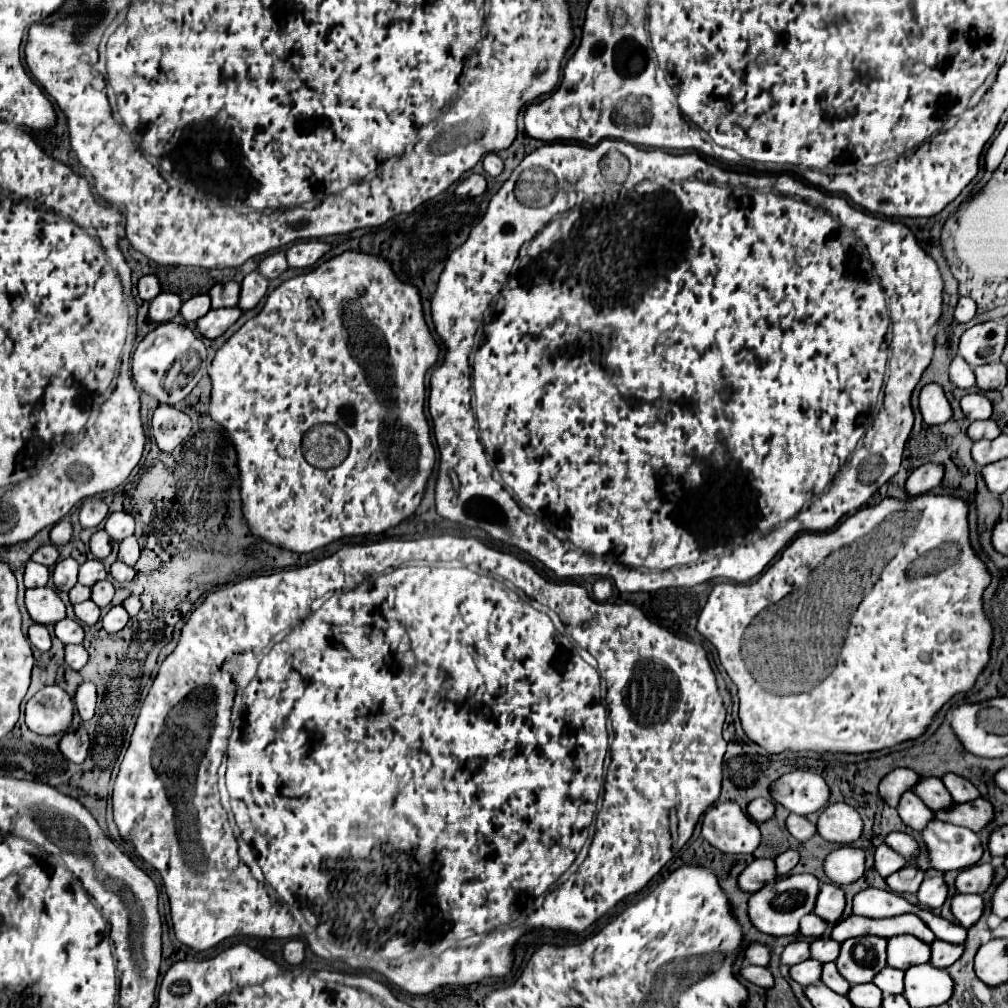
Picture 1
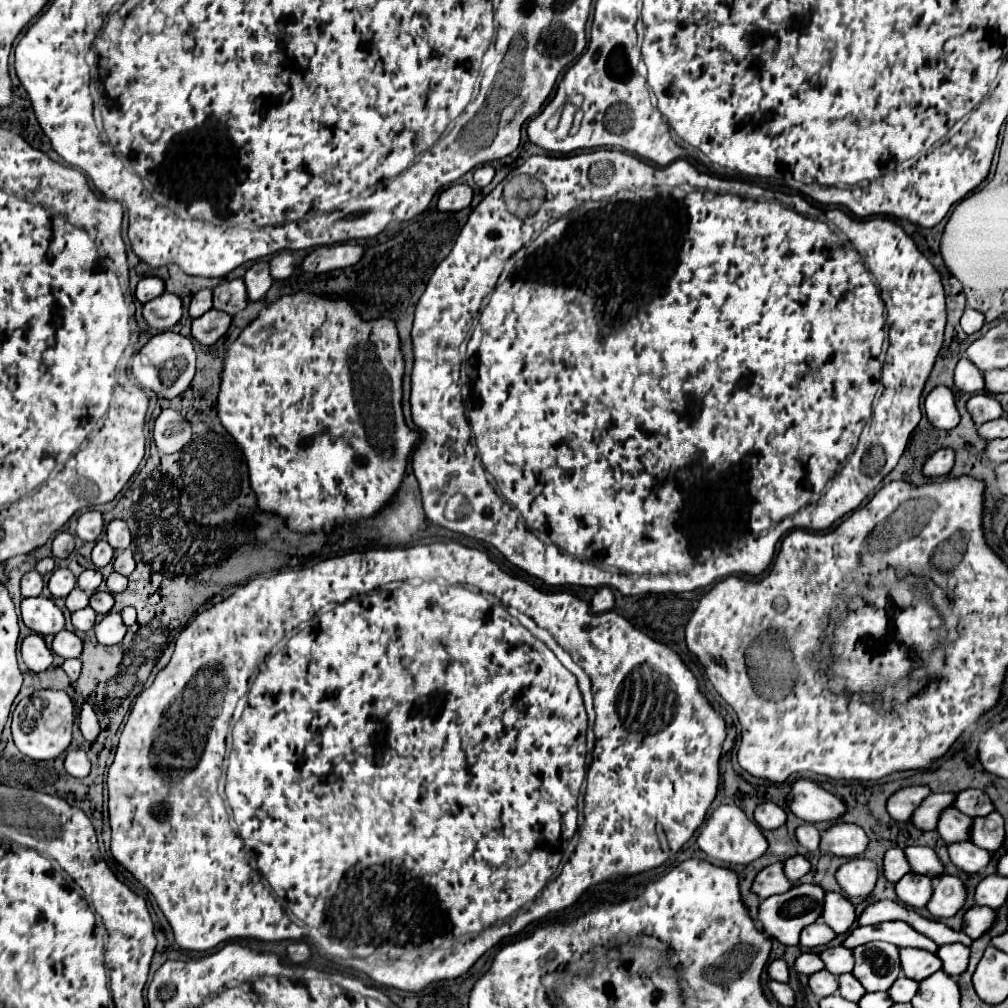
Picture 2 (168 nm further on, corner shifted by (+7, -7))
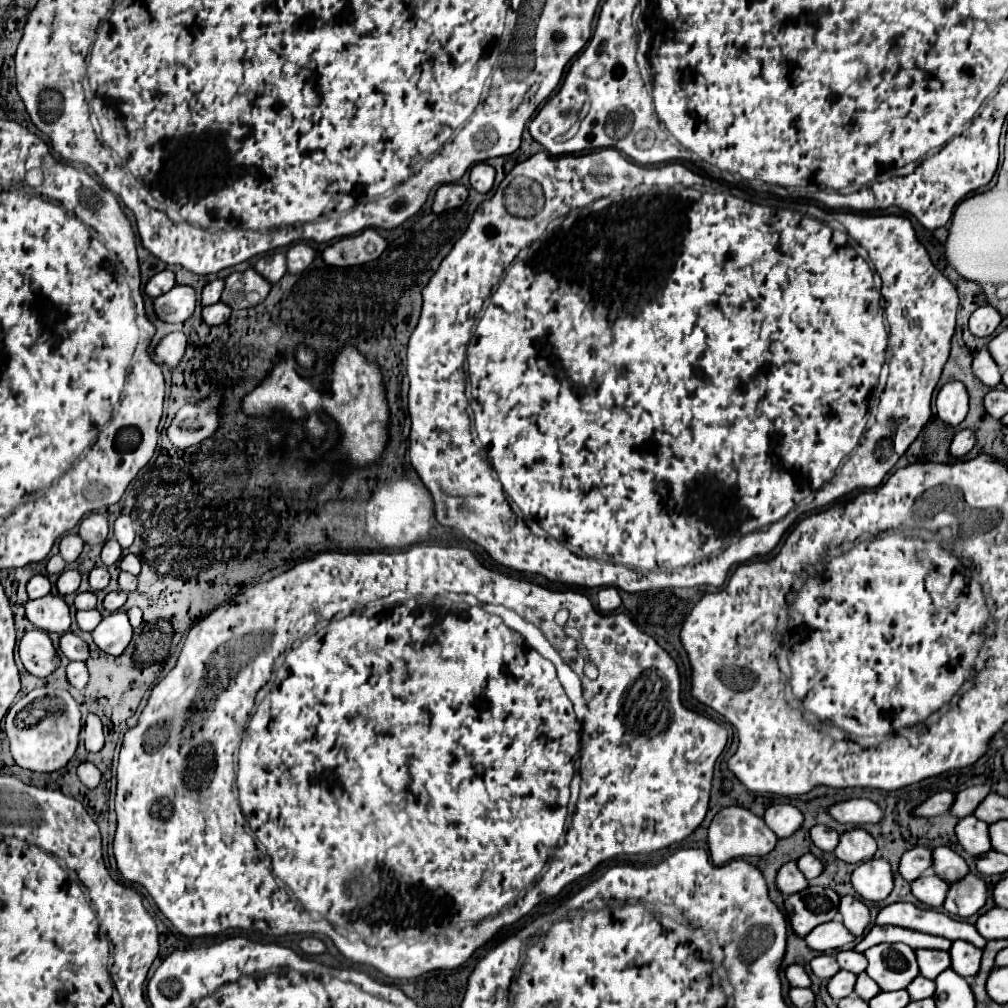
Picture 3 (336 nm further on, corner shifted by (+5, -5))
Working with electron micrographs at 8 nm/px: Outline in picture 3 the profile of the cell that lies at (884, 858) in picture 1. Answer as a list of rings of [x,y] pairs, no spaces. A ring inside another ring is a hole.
[[[912,848],[900,860],[900,874],[904,880],[914,882],[922,872],[932,868],[932,850],[930,848]]]

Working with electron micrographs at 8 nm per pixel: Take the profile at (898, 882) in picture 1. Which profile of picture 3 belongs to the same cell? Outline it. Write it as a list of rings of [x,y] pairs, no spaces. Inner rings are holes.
[[[924,874],[918,880],[914,880],[910,886],[912,886],[912,894],[930,908],[940,908],[950,888],[944,880],[940,880],[940,876],[934,874]]]

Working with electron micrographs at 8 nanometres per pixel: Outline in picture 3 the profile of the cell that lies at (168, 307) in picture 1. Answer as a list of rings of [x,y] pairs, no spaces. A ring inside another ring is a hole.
[[[176,286],[154,300],[154,310],[164,322],[184,322],[196,308],[196,292],[192,286]]]

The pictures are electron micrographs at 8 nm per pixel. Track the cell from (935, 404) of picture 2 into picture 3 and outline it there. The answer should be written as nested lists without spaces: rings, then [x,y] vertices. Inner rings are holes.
[[[946,382],[936,398],[938,416],[950,424],[958,426],[968,414],[968,392],[962,382]]]

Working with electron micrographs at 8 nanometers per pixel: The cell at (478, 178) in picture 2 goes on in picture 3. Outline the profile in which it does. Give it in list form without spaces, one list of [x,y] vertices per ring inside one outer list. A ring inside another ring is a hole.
[[[484,162],[474,164],[470,170],[470,184],[480,194],[490,192],[492,184],[494,184],[494,168],[490,164],[484,164]]]

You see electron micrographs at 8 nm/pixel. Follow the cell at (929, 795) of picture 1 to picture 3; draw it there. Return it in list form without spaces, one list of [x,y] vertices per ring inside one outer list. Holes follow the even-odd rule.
[[[966,816],[958,822],[956,836],[958,836],[960,846],[972,856],[982,856],[982,854],[986,854],[986,850],[988,852],[992,850],[988,824],[974,816]]]

